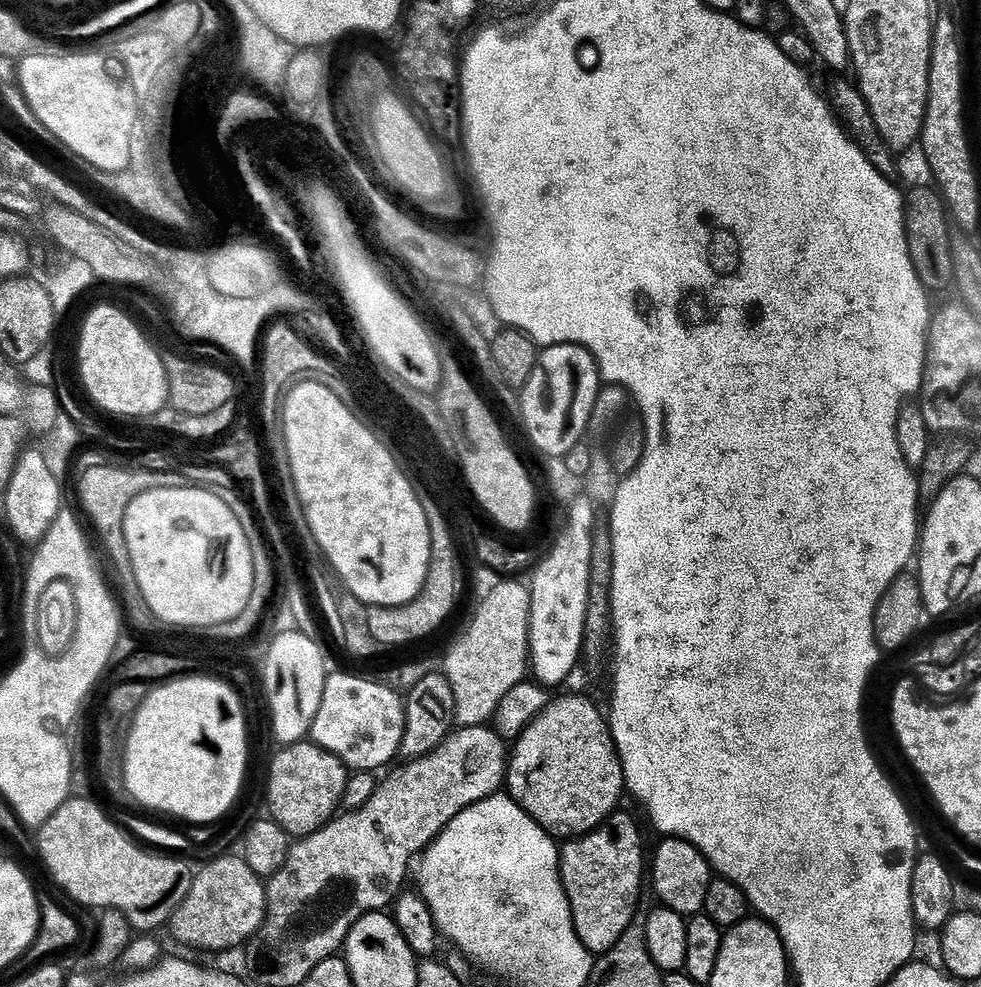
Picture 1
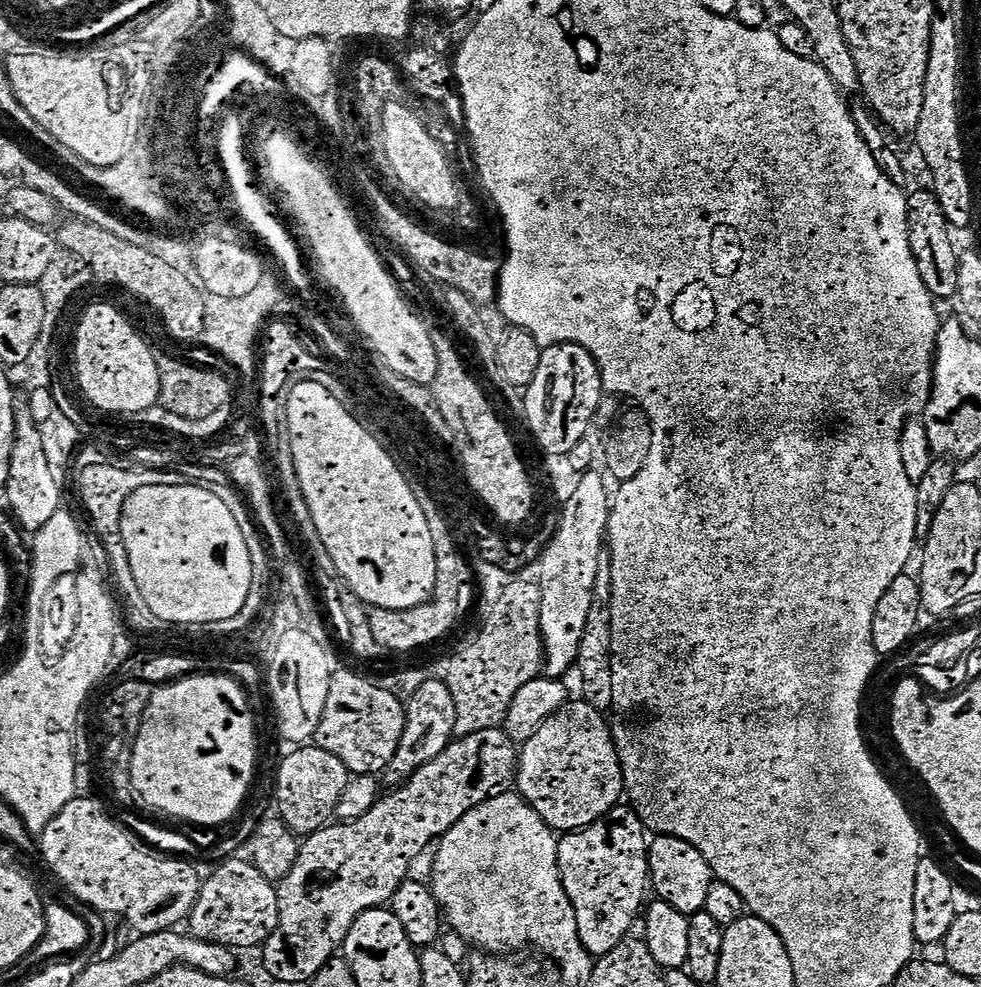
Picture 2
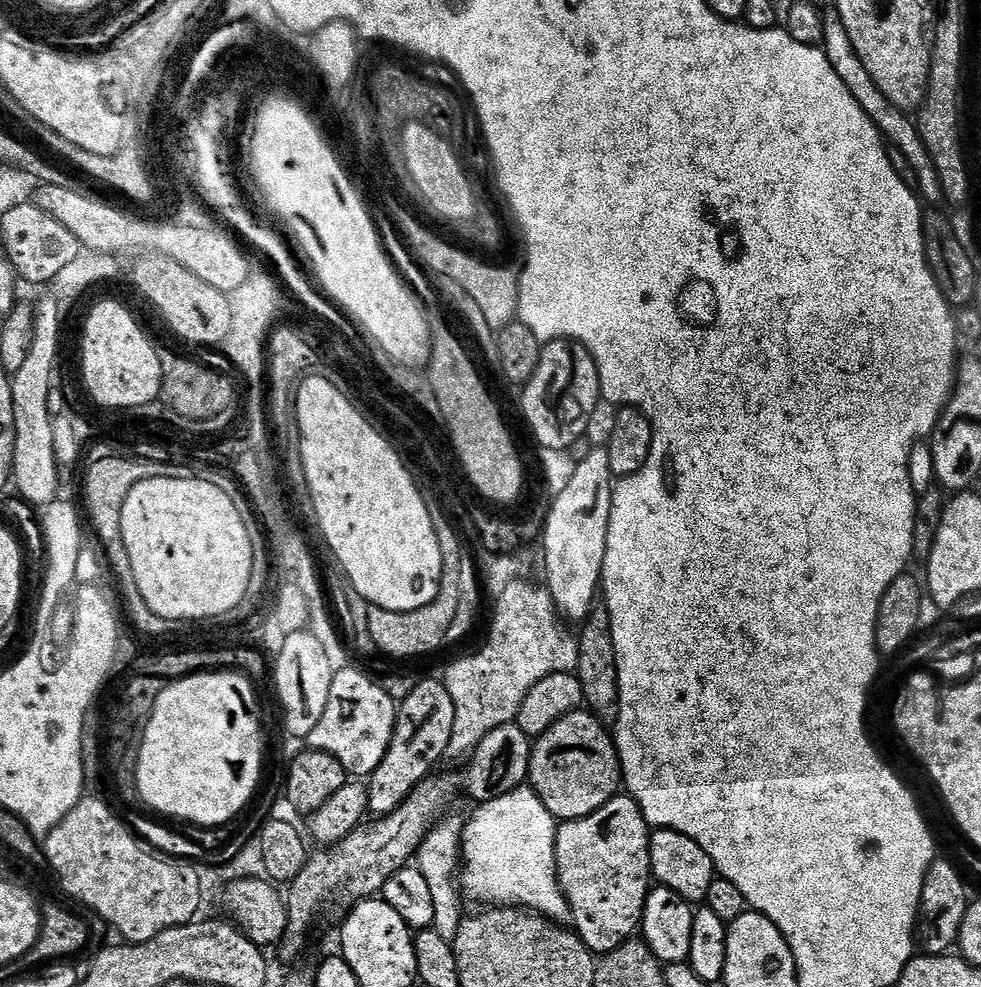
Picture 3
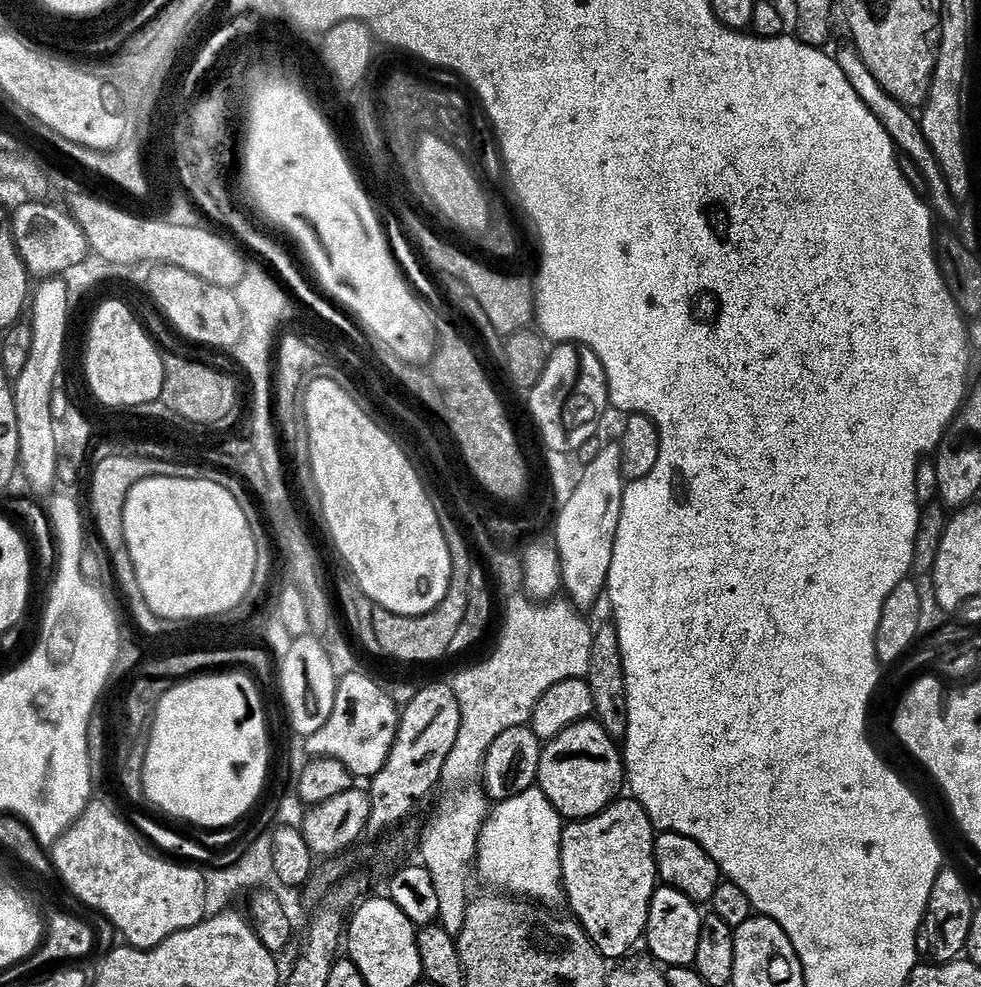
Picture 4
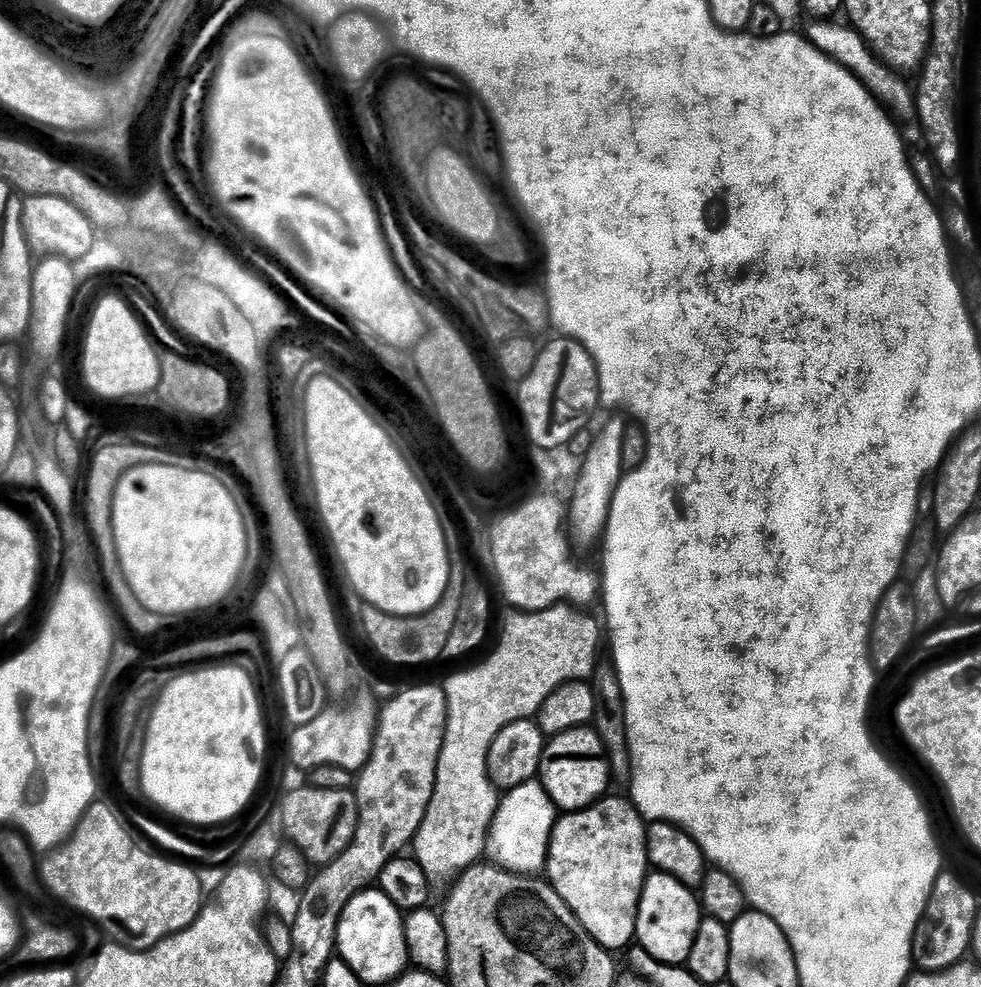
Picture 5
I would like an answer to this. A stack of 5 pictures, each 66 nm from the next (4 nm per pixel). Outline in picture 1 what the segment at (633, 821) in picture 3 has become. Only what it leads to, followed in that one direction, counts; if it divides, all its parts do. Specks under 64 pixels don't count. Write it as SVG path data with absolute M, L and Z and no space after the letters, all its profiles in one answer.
M617 810L608 818L607 824L565 843L562 848L560 877L564 880L564 889L572 907L572 917L578 938L588 951L603 954L623 938L625 932L633 927L636 907L640 904L640 887L646 884L646 856L644 860L644 840L640 837L640 828L636 820L625 810Z

